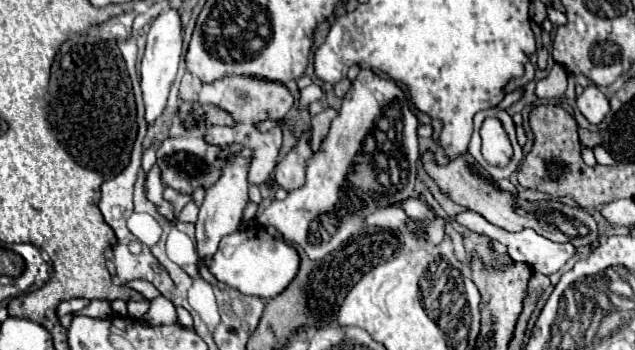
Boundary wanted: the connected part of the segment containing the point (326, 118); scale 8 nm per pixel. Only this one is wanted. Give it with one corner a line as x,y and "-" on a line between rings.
328,107
320,115
312,117
312,141
310,143
312,143
312,151
314,153
320,151
320,143
324,141
326,133
328,133
328,129
330,129
330,125
332,125
332,121
336,117
338,117
338,111
332,109
332,107

